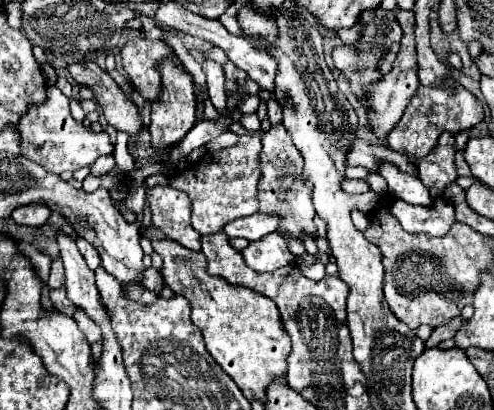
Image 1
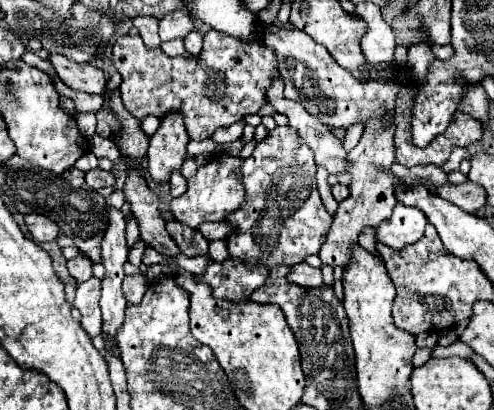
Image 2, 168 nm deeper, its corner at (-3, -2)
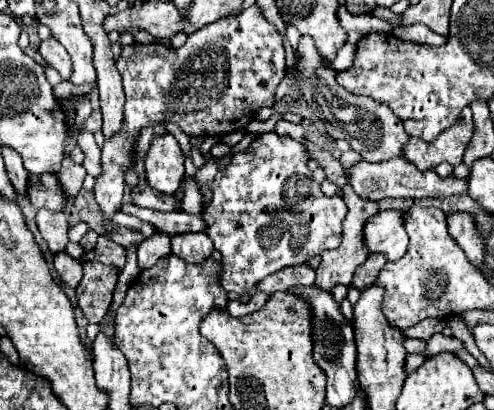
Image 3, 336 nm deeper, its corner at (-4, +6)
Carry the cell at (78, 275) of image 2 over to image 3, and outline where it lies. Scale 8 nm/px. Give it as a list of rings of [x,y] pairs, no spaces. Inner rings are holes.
[[[65,250],[63,252],[57,252],[57,256],[55,256],[55,270],[73,288],[79,284],[81,276],[83,276],[83,272],[81,272],[83,270],[83,264],[79,260],[71,258]]]

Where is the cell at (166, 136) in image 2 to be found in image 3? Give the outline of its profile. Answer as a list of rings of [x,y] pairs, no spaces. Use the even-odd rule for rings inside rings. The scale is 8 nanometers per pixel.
[[[171,132],[155,134],[145,158],[145,172],[149,186],[163,194],[175,194],[185,174],[183,162],[185,154],[177,138]]]

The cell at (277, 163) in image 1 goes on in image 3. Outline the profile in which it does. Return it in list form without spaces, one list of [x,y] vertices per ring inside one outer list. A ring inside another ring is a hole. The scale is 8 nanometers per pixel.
[[[267,132],[255,138],[247,150],[237,152],[223,172],[217,172],[213,182],[213,200],[203,208],[201,216],[207,222],[205,232],[213,240],[215,248],[223,254],[221,284],[227,292],[245,294],[265,276],[285,266],[303,264],[323,250],[339,246],[341,222],[347,216],[347,204],[341,196],[325,196],[321,192],[321,186],[315,182],[313,170],[309,170],[307,162],[309,154],[301,142],[293,140],[291,136]]]

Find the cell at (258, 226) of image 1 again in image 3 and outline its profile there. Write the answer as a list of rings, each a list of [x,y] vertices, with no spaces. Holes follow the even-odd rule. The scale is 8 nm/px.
[[[135,204],[123,206],[123,210],[129,212],[131,216],[137,216],[139,220],[153,224],[157,230],[163,230],[171,236],[183,234],[183,232],[203,232],[203,228],[207,228],[207,222],[203,220],[203,216],[189,214],[189,212],[183,212],[183,210],[155,212],[155,210],[149,210],[149,208],[139,208]]]

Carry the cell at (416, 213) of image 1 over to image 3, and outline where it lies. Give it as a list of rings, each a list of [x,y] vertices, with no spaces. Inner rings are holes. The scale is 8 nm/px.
[[[383,210],[367,220],[365,242],[369,252],[383,252],[387,260],[399,260],[407,252],[405,214],[405,210]]]

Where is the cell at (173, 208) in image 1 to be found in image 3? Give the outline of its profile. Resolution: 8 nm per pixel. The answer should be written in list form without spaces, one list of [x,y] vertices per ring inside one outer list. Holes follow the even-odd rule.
[[[185,232],[179,236],[171,236],[171,246],[173,246],[175,256],[179,256],[191,264],[203,262],[213,252],[211,238],[205,232],[197,232],[197,234]]]

